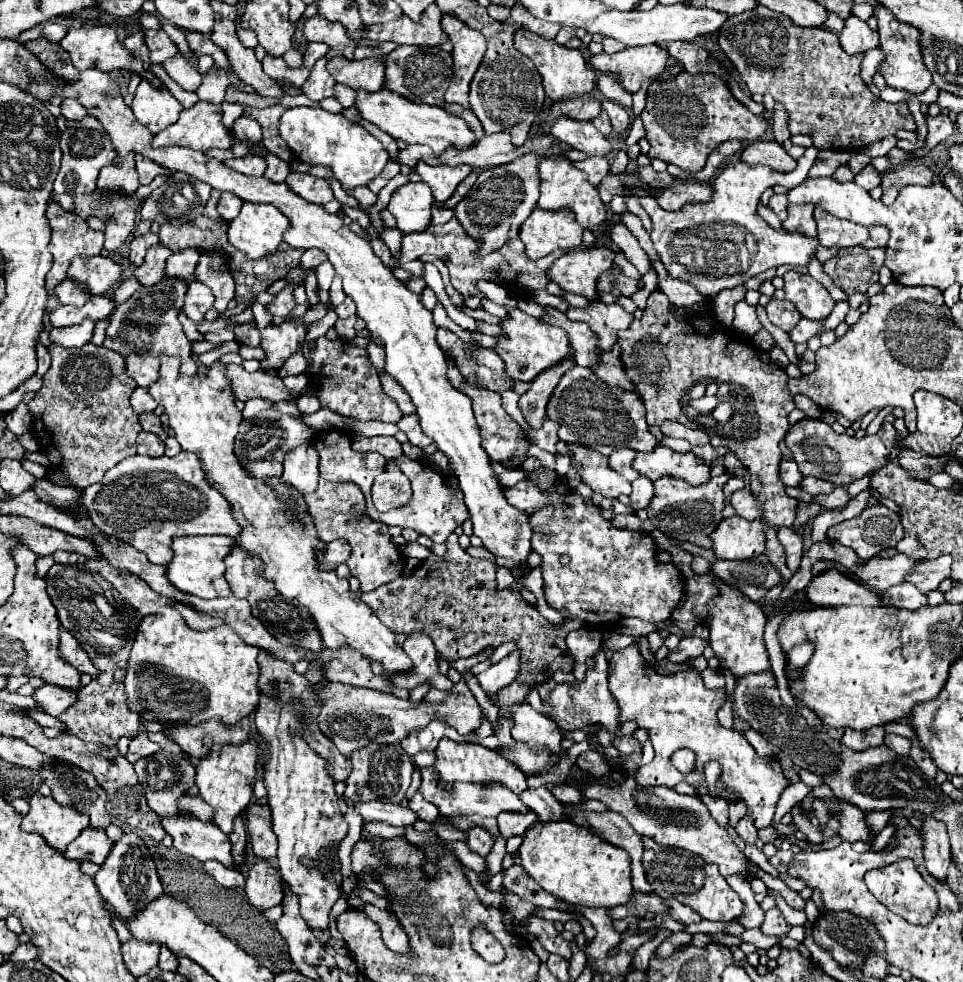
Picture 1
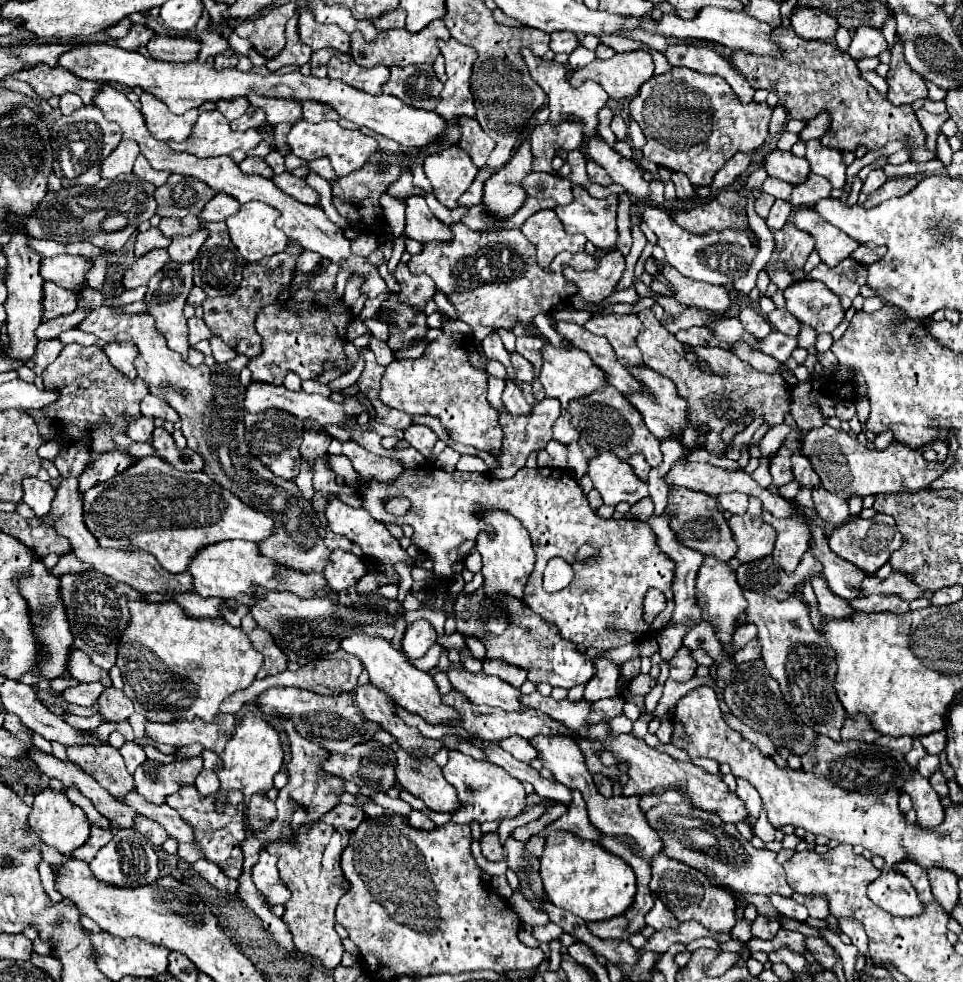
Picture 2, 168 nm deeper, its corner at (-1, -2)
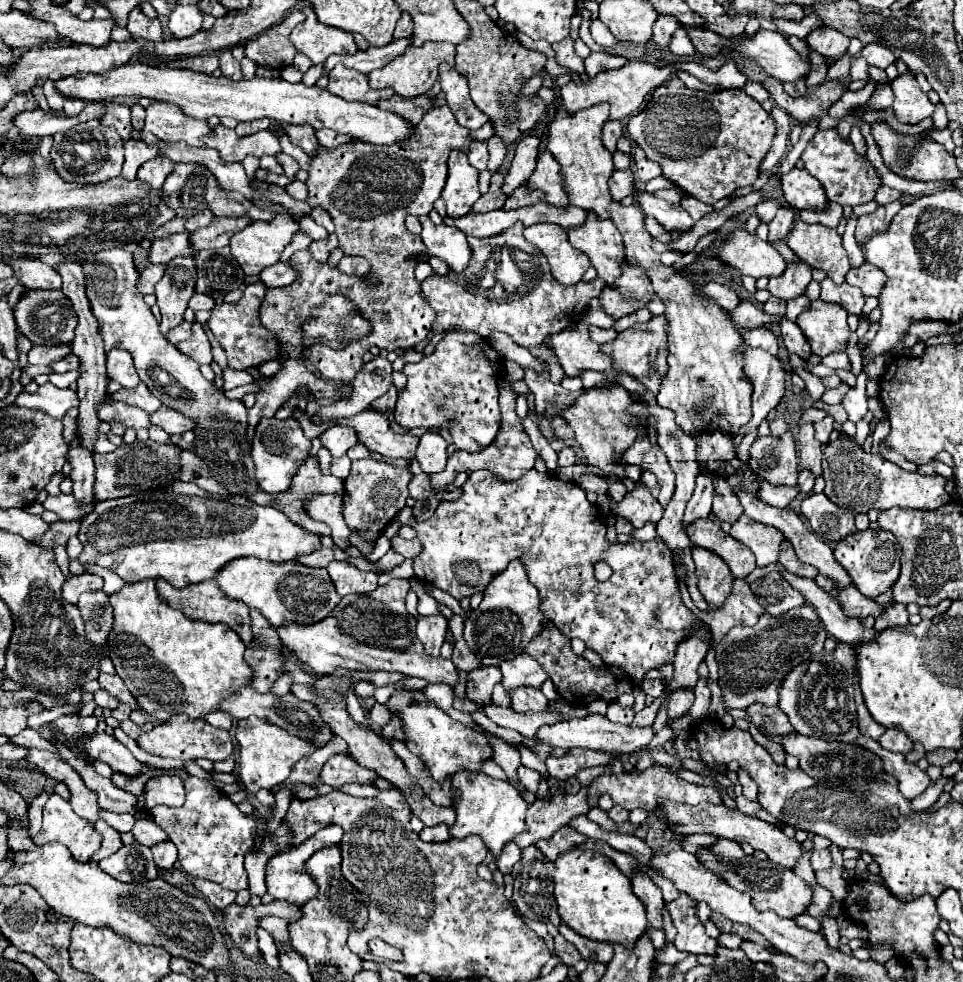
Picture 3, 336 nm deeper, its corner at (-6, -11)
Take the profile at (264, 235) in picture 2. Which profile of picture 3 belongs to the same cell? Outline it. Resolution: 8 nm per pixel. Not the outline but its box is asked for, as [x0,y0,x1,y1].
[230,214,300,274]

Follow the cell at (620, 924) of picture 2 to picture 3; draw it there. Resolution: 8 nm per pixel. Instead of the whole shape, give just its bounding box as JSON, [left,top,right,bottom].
[558,924,614,964]

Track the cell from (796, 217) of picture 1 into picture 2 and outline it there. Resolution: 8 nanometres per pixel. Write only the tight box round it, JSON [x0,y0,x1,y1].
[771,221,815,271]

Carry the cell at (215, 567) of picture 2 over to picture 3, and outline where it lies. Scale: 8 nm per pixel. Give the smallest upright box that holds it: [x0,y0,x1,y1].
[216,558,340,626]

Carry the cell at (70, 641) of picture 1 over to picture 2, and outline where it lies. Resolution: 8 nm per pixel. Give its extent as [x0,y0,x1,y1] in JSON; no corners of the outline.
[67,649,111,687]

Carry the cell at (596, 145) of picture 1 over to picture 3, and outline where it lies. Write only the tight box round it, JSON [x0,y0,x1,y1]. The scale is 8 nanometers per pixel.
[638,192,696,234]

